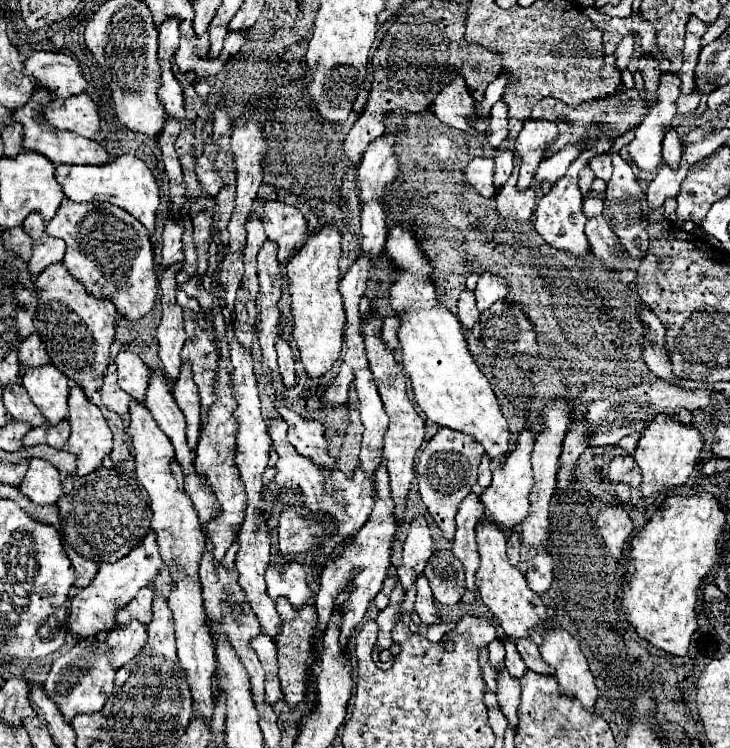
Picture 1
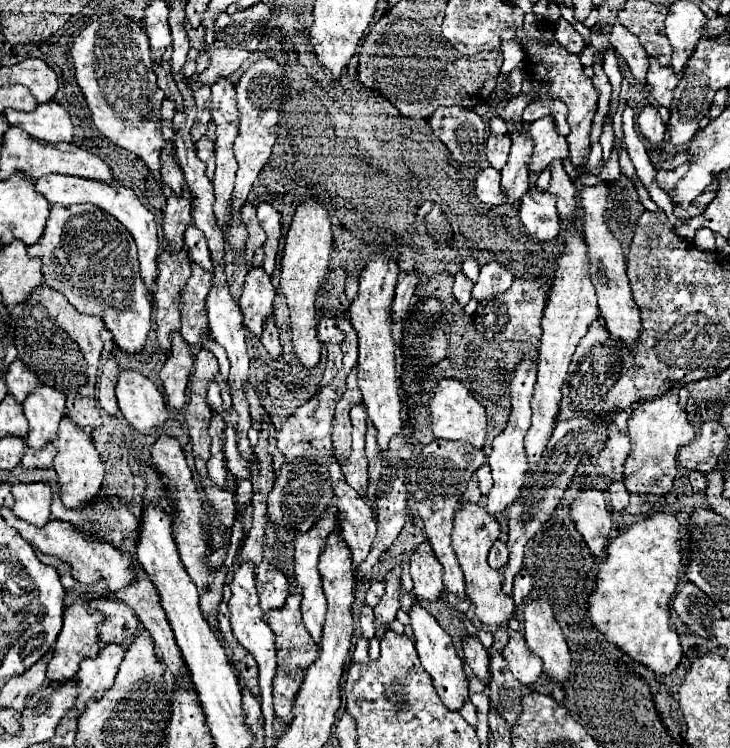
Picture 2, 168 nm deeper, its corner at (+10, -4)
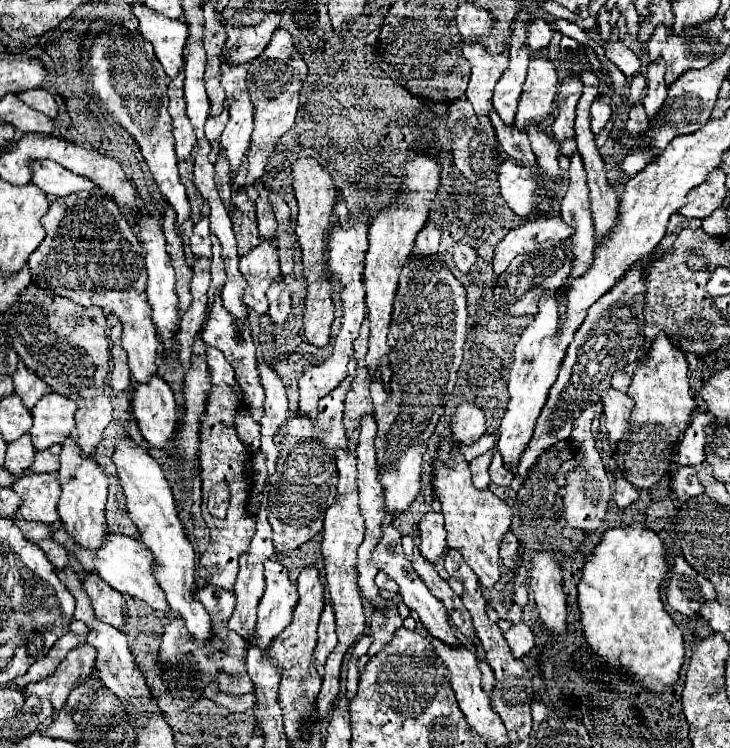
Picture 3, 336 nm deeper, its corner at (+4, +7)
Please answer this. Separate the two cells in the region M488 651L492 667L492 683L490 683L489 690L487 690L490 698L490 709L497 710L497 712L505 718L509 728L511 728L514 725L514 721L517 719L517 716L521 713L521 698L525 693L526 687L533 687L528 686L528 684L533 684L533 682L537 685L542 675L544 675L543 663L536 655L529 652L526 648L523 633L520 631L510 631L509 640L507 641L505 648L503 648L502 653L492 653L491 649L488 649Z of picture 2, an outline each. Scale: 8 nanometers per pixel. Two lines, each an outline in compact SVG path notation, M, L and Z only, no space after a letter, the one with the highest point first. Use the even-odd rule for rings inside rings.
M510 631L509 640L507 641L505 648L503 648L502 655L503 658L505 658L505 661L507 661L510 672L512 672L513 676L515 676L517 680L520 680L521 684L525 687L533 687L528 686L528 684L533 684L533 682L537 685L542 675L544 675L542 661L526 648L523 633L520 631Z
M491 649L488 651L492 667L492 683L487 690L490 709L497 710L511 728L521 713L521 698L526 687L510 672L502 653L492 653Z

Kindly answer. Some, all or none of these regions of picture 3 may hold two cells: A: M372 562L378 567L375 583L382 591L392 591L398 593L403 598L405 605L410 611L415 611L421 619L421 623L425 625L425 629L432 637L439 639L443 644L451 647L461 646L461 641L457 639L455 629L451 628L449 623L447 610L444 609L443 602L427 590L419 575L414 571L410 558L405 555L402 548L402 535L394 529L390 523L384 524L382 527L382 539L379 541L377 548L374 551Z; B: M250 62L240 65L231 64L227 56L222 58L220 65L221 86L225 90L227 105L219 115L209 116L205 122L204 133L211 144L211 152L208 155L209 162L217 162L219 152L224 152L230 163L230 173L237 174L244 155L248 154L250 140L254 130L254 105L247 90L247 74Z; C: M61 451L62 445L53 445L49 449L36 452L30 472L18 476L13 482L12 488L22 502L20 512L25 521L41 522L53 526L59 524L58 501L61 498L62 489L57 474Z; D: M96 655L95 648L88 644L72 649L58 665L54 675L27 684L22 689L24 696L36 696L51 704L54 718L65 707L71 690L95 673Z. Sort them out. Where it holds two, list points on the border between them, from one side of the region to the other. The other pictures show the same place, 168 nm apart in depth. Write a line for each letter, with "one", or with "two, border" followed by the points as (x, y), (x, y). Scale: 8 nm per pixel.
A: two, border (378, 570), (383, 570), (396, 583), (398, 592)
B: two, border (226, 106), (228, 119), (219, 137), (219, 148), (221, 150)
C: two, border (29, 473), (54, 473), (56, 475)
D: one

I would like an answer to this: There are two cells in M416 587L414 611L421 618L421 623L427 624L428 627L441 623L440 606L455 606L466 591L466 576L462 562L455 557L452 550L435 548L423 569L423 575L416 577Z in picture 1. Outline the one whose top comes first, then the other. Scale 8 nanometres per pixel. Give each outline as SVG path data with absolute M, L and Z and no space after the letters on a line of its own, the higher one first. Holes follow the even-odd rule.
M434 549L423 569L433 598L439 606L455 606L466 591L466 576L462 562L452 550Z
M425 575L416 577L416 599L414 602L414 611L421 618L421 623L427 626L441 623L440 606L436 603L431 592L429 582Z

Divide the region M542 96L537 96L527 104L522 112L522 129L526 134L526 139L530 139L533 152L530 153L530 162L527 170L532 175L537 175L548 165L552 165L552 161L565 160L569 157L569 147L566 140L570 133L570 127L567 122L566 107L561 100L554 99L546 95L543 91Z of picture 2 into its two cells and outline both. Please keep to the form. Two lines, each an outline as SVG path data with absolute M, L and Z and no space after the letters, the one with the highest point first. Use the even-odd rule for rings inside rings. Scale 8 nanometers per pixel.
M543 91L542 96L537 96L527 104L522 112L522 123L531 123L538 118L550 117L554 121L554 128L560 136L567 137L570 133L570 127L567 122L566 107L561 100L554 99L546 95Z
M550 117L538 118L531 123L522 123L526 139L530 139L533 152L530 153L530 162L527 170L537 175L552 161L565 160L569 157L569 147L566 137L554 128L554 121Z

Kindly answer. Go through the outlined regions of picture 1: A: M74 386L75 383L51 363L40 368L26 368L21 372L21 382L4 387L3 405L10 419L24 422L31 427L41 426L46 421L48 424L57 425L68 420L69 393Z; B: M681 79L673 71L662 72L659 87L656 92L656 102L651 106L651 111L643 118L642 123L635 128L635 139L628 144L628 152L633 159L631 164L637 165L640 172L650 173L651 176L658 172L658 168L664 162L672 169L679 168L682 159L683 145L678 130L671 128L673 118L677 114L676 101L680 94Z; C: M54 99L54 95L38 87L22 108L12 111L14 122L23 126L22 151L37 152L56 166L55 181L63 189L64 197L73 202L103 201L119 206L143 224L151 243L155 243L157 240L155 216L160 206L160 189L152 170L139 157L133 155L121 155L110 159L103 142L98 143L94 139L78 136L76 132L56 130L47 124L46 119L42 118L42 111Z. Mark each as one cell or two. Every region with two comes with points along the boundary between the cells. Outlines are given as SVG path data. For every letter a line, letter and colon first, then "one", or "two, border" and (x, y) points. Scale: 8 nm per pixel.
A: two, border (21, 382), (23, 389), (46, 420)
B: two, border (669, 126), (661, 143), (661, 159), (663, 161)
C: two, border (110, 161), (102, 165), (62, 163), (56, 167)

